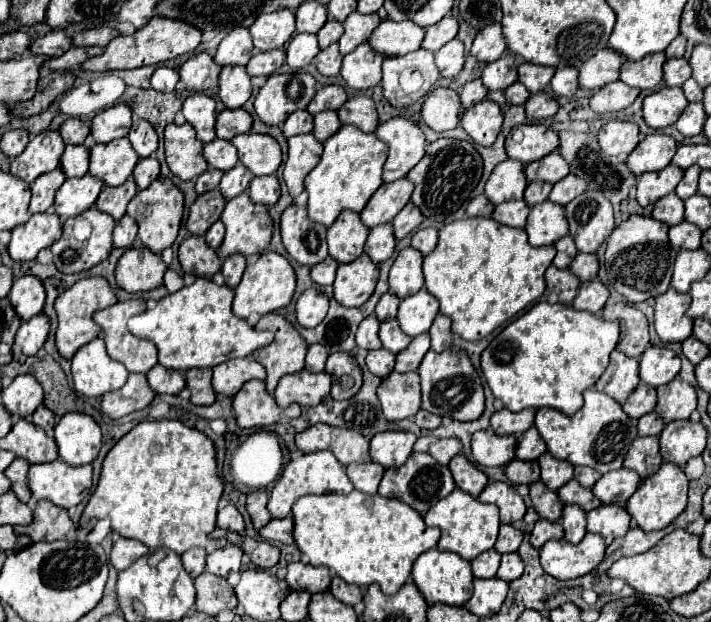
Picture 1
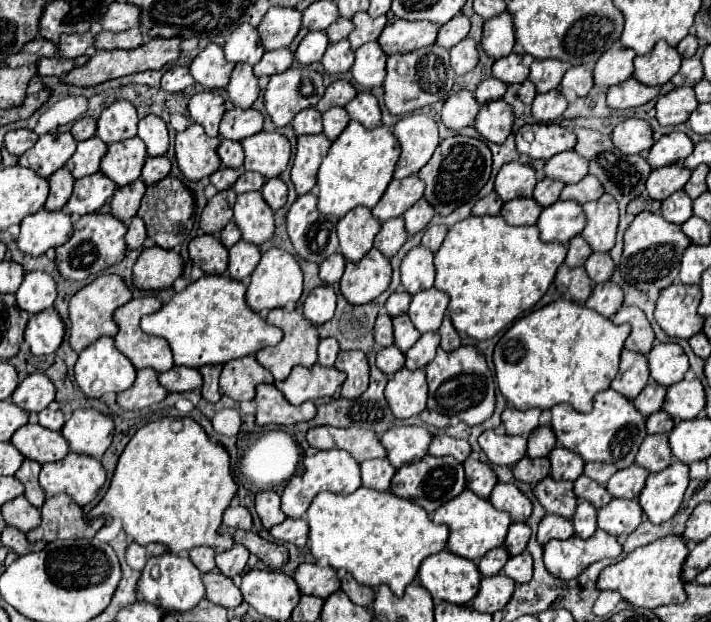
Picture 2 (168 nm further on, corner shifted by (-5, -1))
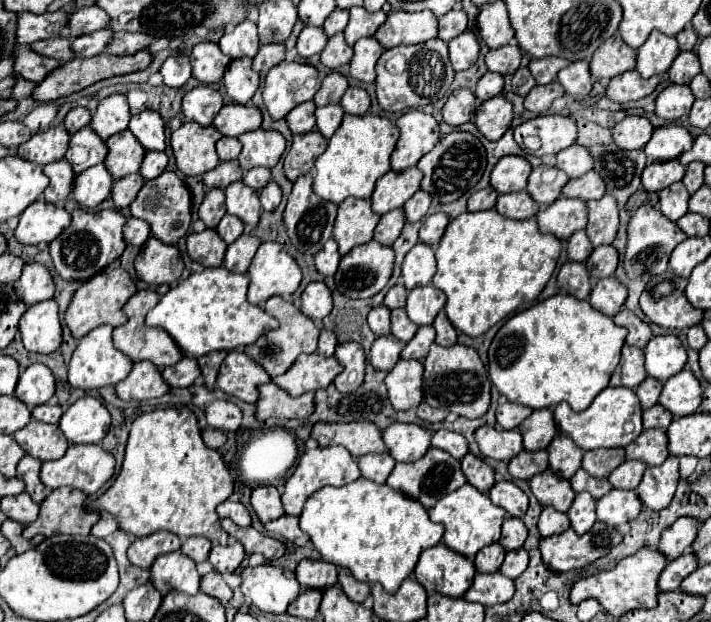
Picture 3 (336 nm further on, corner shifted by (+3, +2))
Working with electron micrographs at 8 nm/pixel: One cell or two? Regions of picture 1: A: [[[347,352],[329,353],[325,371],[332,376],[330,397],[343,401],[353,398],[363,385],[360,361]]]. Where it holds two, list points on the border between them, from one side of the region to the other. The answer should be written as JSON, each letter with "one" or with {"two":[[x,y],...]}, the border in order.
{"A":"one"}

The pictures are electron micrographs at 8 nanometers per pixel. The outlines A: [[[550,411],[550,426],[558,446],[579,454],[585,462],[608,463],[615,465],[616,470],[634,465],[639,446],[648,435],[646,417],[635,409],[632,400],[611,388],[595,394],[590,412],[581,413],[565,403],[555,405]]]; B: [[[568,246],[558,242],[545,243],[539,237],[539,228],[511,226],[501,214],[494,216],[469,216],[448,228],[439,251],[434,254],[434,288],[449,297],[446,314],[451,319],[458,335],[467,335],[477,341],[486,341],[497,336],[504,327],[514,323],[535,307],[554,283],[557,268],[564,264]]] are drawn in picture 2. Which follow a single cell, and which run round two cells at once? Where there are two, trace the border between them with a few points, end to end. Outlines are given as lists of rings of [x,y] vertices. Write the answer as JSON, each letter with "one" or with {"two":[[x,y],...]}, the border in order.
{"A":"one","B":"one"}

